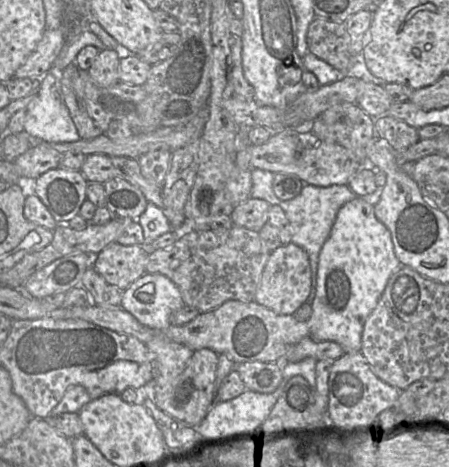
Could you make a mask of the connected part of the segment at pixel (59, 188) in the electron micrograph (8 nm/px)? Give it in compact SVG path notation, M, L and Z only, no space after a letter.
M63 167L48 170L30 185L58 225L68 223L79 214L86 200L87 180L78 170Z

